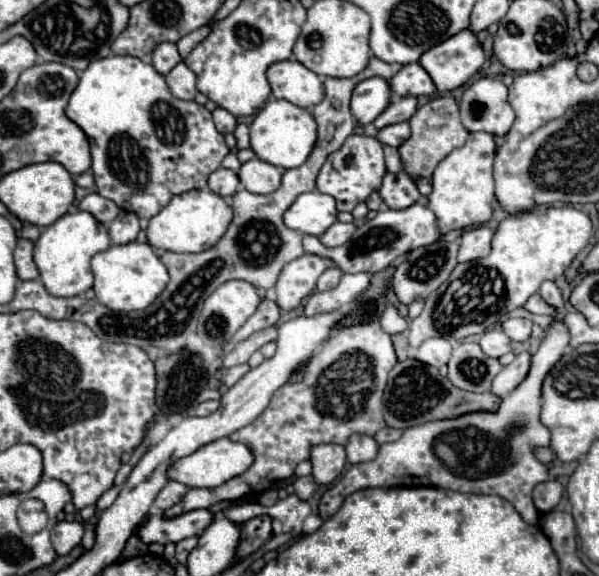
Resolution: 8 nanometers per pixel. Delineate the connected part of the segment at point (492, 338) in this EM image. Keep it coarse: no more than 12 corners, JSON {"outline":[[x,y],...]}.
{"outline":[[499,327],[487,331],[479,345],[495,359],[511,351],[509,339]]}

